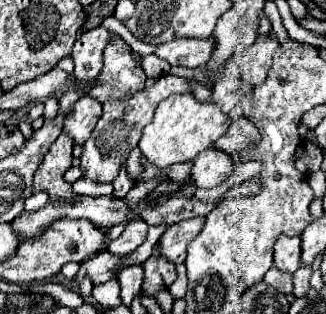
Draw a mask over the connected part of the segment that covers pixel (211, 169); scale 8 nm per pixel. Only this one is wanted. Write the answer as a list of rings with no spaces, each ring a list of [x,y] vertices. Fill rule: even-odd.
[[[216,148],[204,150],[204,154],[198,154],[192,166],[192,178],[196,178],[198,188],[214,188],[222,184],[234,170],[232,158]]]

